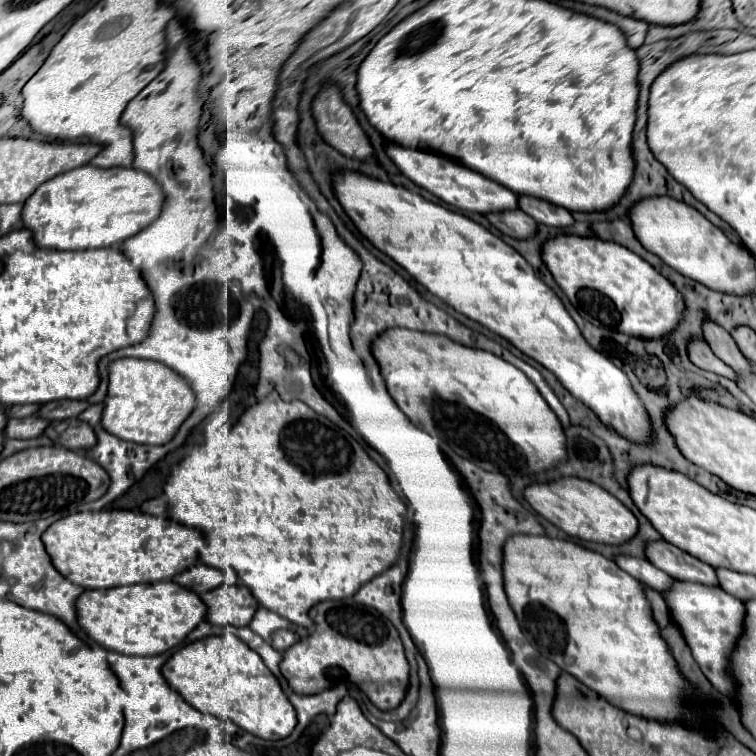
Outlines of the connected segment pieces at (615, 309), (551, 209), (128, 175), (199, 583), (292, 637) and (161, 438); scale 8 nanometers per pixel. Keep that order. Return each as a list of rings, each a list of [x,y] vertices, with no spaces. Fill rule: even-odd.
[[[561,234],[541,246],[541,260],[577,312],[597,326],[655,338],[673,330],[681,318],[683,298],[675,286],[641,256],[623,248],[623,244],[611,244],[611,240],[599,240],[597,236]],[[583,290],[597,292],[599,296],[581,296],[579,292]]]
[[[519,196],[519,208],[527,212],[533,220],[539,220],[549,226],[569,226],[573,224],[573,216],[569,210],[559,208],[547,200],[535,200],[533,196]]]
[[[81,166],[59,174],[47,182],[43,182],[23,206],[23,224],[27,230],[33,232],[35,246],[49,248],[49,250],[89,250],[89,248],[107,248],[119,246],[123,240],[133,236],[135,232],[143,230],[155,216],[159,216],[163,204],[163,192],[155,180],[139,170],[133,168],[95,168],[95,166]]]
[[[195,564],[195,566],[187,568],[185,572],[173,576],[171,580],[175,584],[195,592],[195,594],[203,594],[203,592],[209,592],[209,590],[217,588],[223,582],[223,574],[215,568],[205,566],[205,564]]]
[[[277,630],[277,632],[273,632],[273,636],[271,636],[271,646],[273,646],[275,650],[283,652],[283,650],[287,650],[291,644],[295,644],[297,640],[299,640],[299,636],[297,636],[295,632],[291,632],[291,630]]]
[[[119,358],[109,362],[109,390],[101,412],[101,424],[113,436],[137,444],[165,444],[195,408],[195,394],[189,384],[159,362]]]

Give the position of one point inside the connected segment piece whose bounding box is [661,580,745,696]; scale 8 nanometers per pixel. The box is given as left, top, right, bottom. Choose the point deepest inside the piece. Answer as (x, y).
(710, 620)

